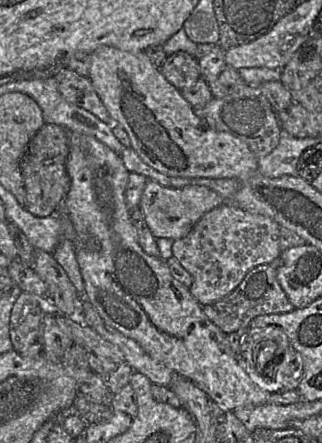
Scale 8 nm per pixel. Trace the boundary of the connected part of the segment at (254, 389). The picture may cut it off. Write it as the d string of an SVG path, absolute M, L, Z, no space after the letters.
M69 132L66 168L70 189L61 210L68 216L77 234L76 241L72 243L83 278L82 300L90 302L108 326L136 341L153 360L192 381L226 410L260 406L266 404L272 394L286 391L275 384L259 386L237 363L227 334L207 318L190 289L172 276L164 260L144 252L126 205L125 191L130 172L121 156L92 136Z

